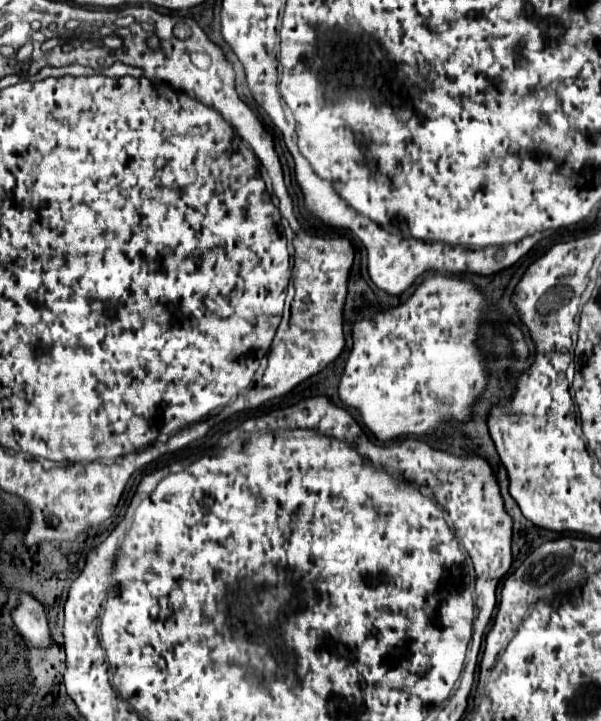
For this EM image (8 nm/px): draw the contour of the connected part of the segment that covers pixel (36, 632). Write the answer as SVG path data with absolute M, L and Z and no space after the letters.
M27 591L19 593L19 605L11 611L13 623L17 627L17 631L33 641L39 647L47 647L49 645L49 627L47 627L47 617L45 617L45 609L43 605Z

